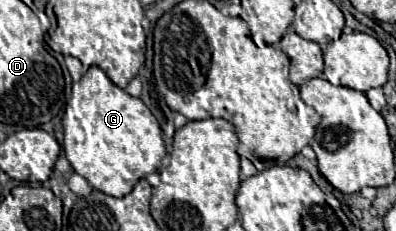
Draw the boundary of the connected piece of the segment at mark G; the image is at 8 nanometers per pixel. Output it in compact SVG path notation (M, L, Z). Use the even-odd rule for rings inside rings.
M91 66L85 72L85 76L73 86L73 94L71 94L71 100L67 102L62 123L64 140L61 146L67 160L71 162L73 170L77 174L81 174L83 178L87 178L87 182L95 190L101 190L115 198L129 194L137 180L145 178L151 172L157 172L167 154L159 122L151 114L151 110L139 98L133 98L125 90L115 86L107 78L107 74L97 66Z

